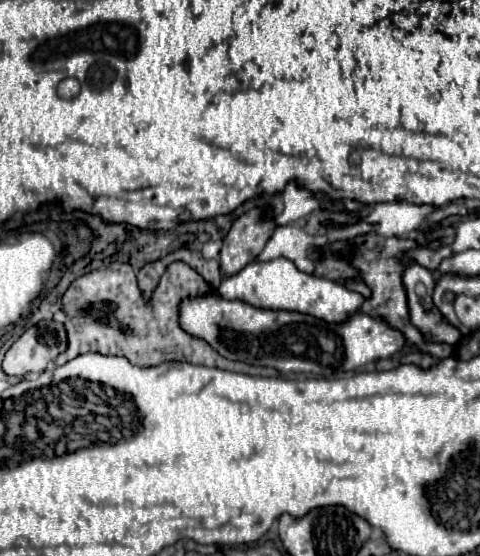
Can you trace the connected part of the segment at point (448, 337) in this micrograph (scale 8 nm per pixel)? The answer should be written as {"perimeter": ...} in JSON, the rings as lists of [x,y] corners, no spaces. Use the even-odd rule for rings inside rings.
{"perimeter":[[[409,265],[403,275],[403,283],[409,299],[411,323],[427,337],[439,343],[455,345],[462,335],[458,329],[443,323],[443,317],[431,301],[435,289],[433,271],[421,265]]]}

